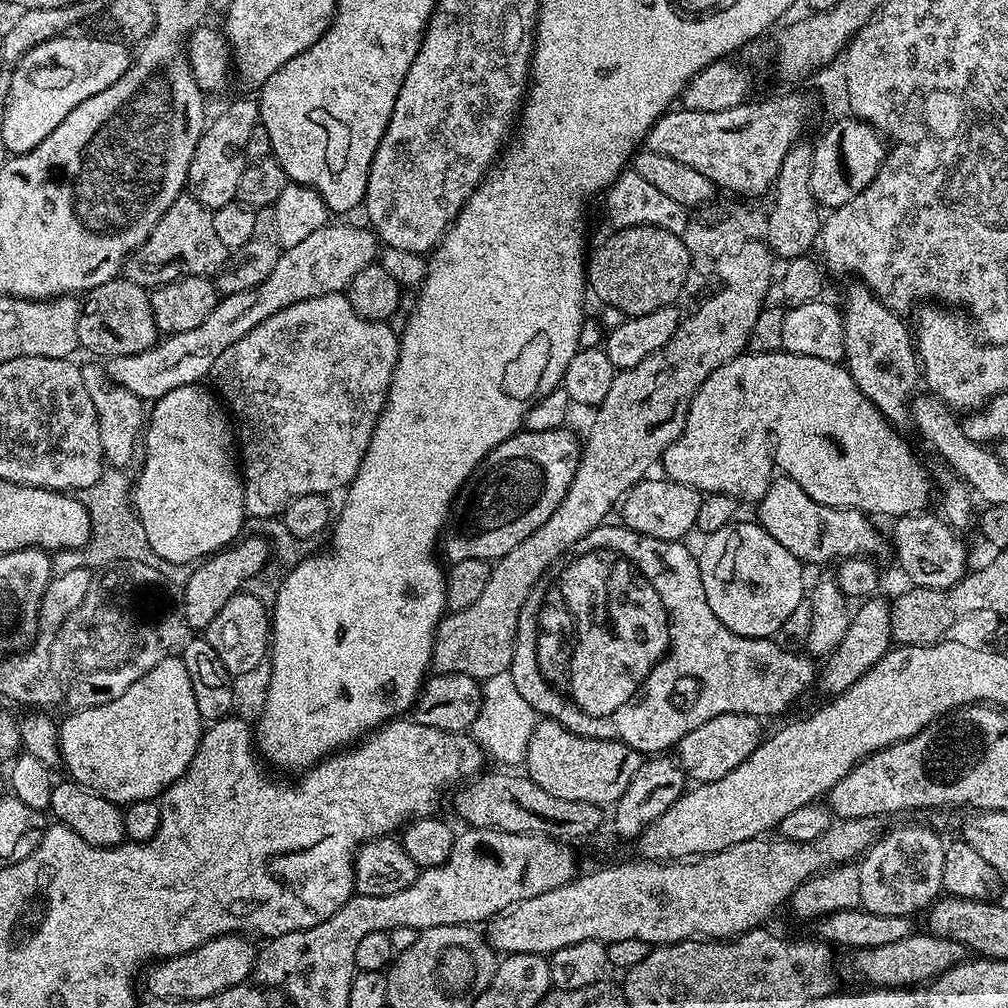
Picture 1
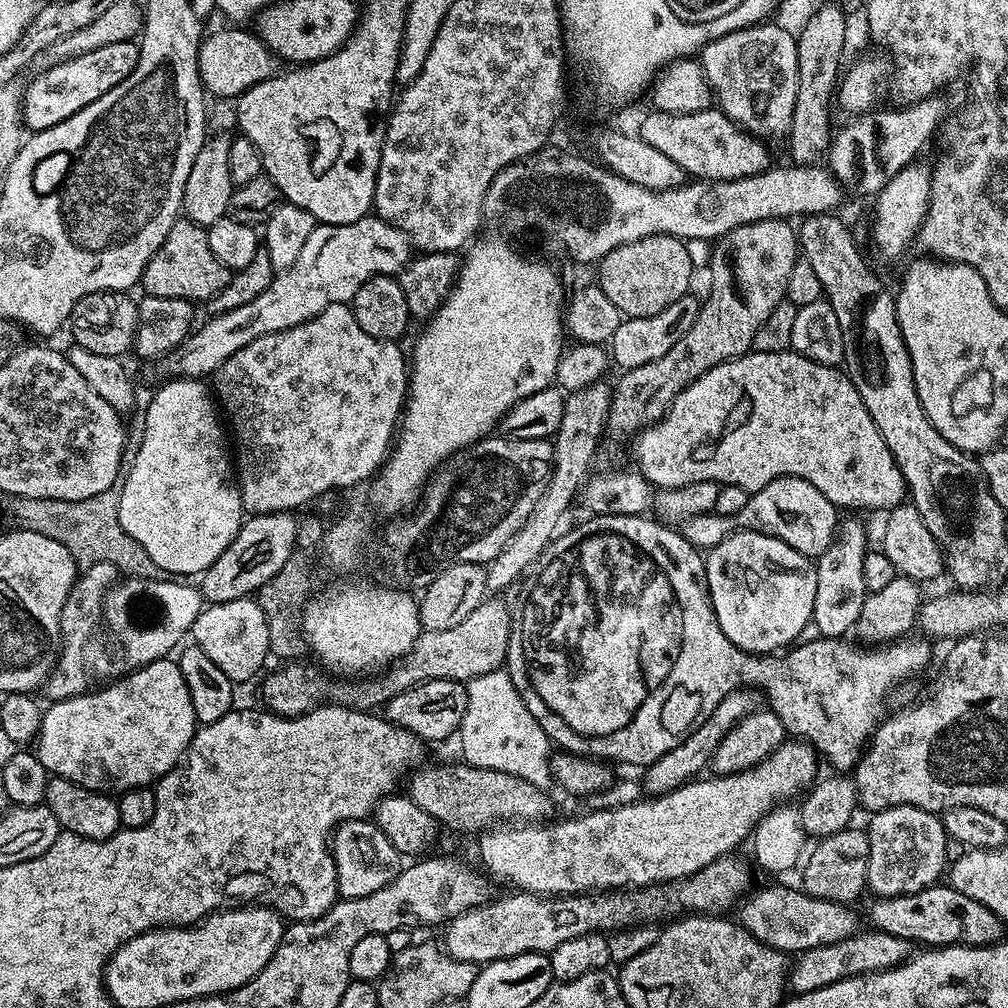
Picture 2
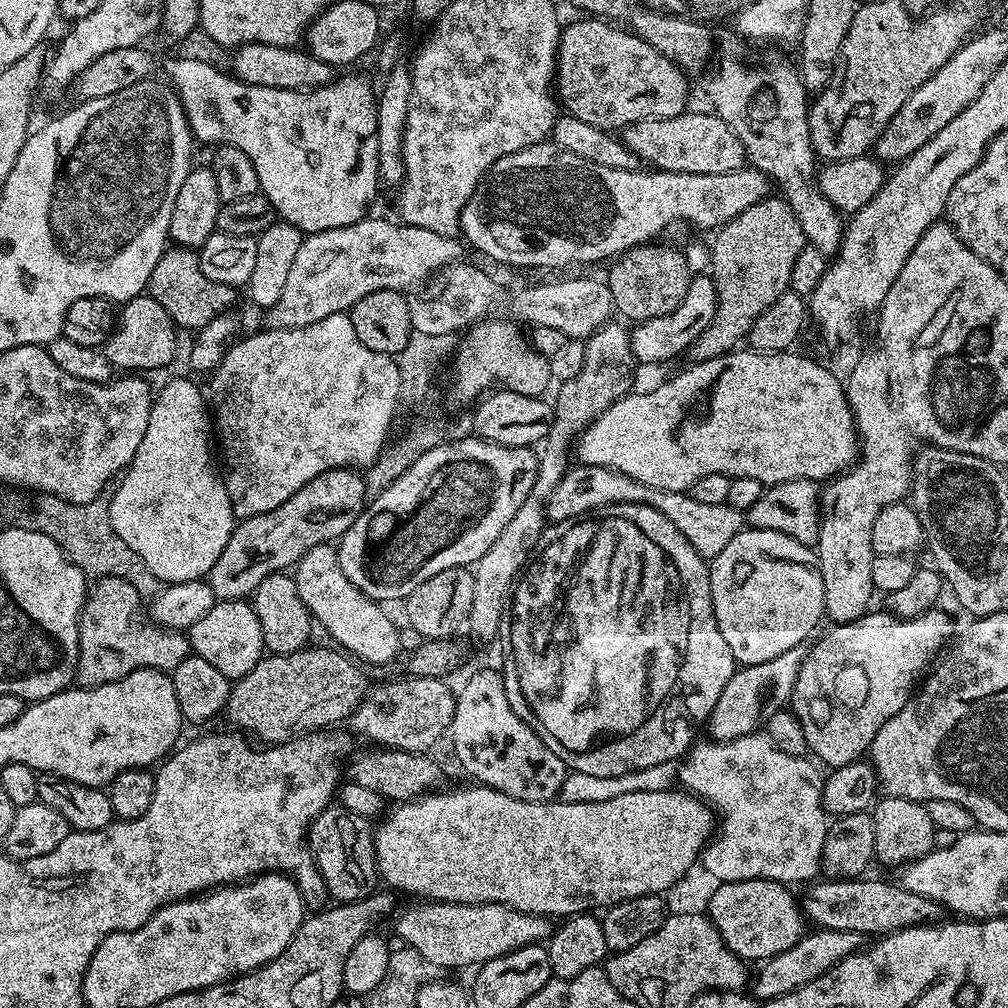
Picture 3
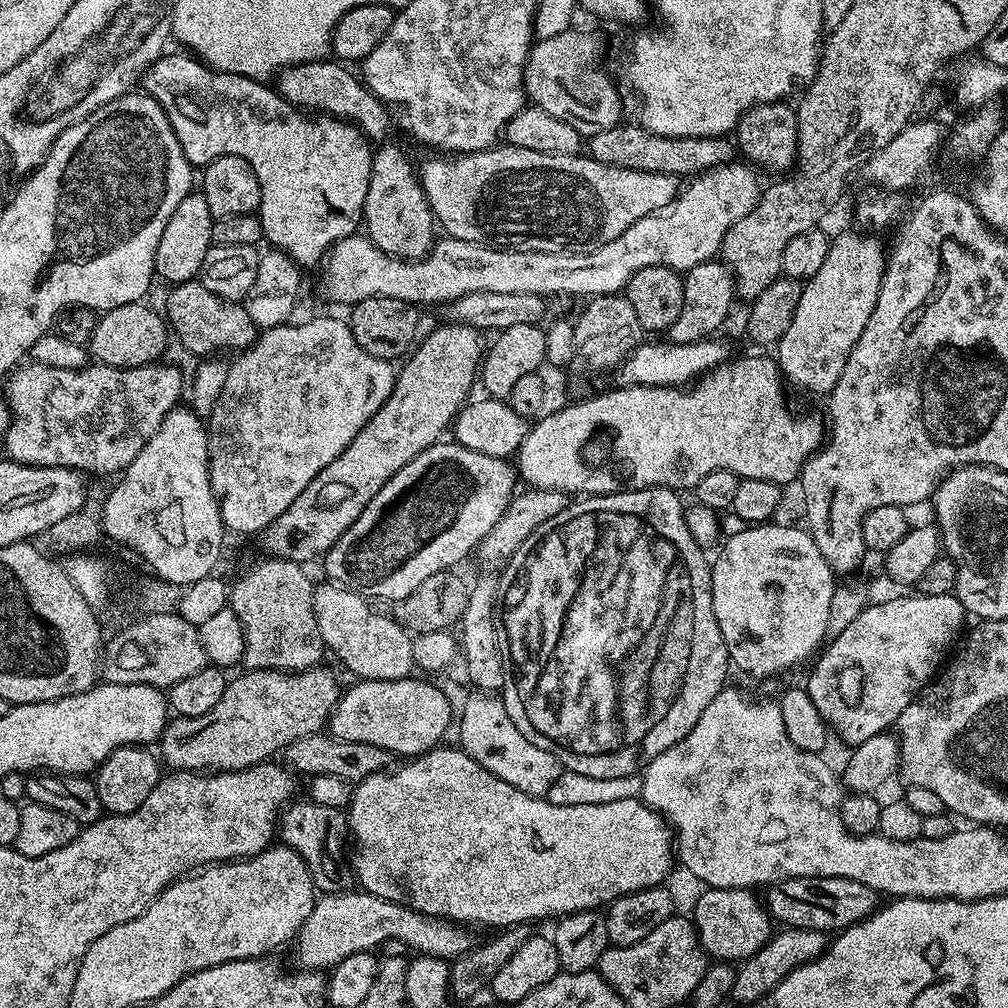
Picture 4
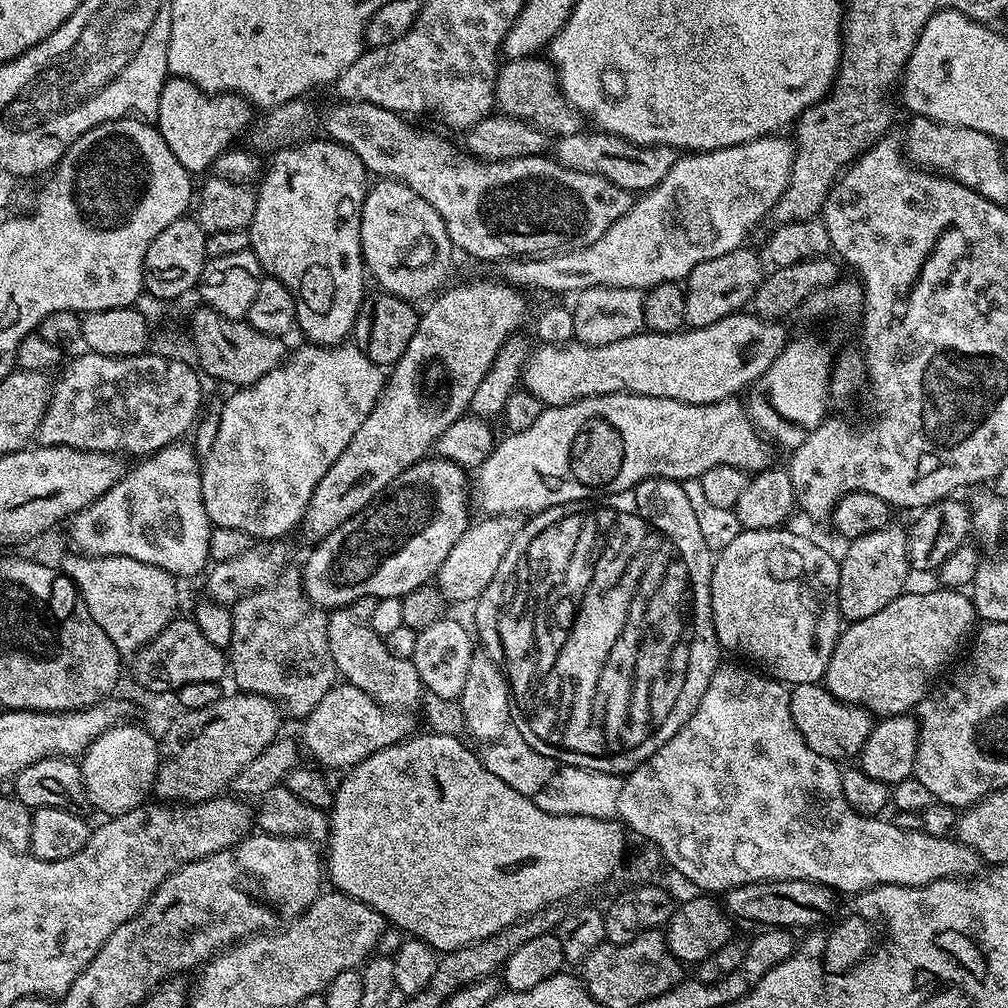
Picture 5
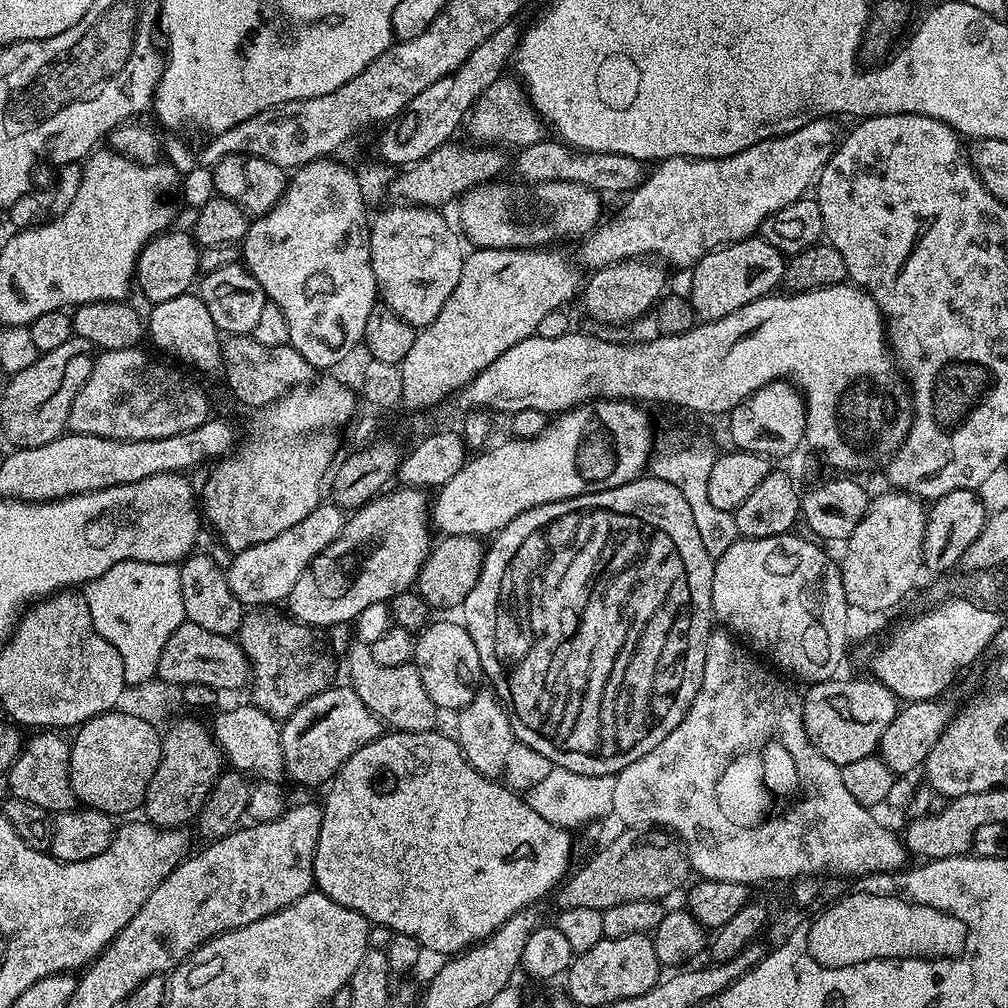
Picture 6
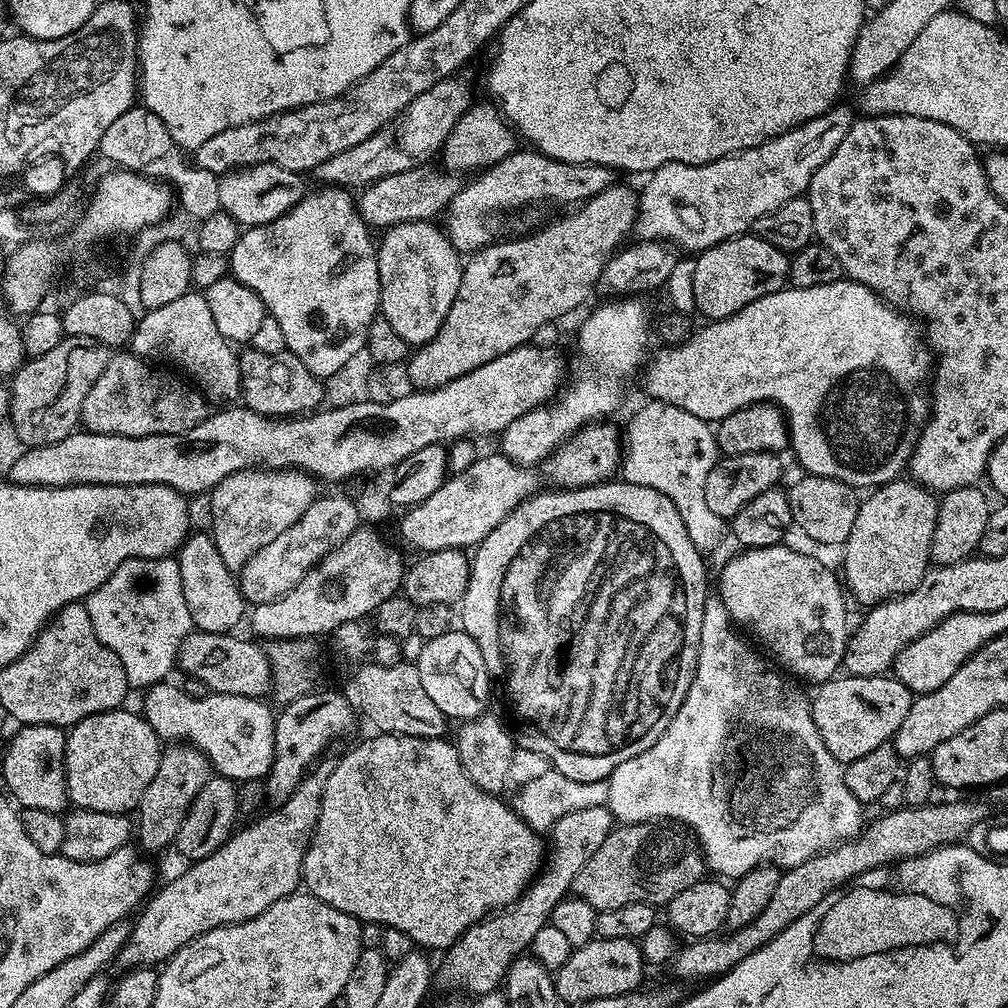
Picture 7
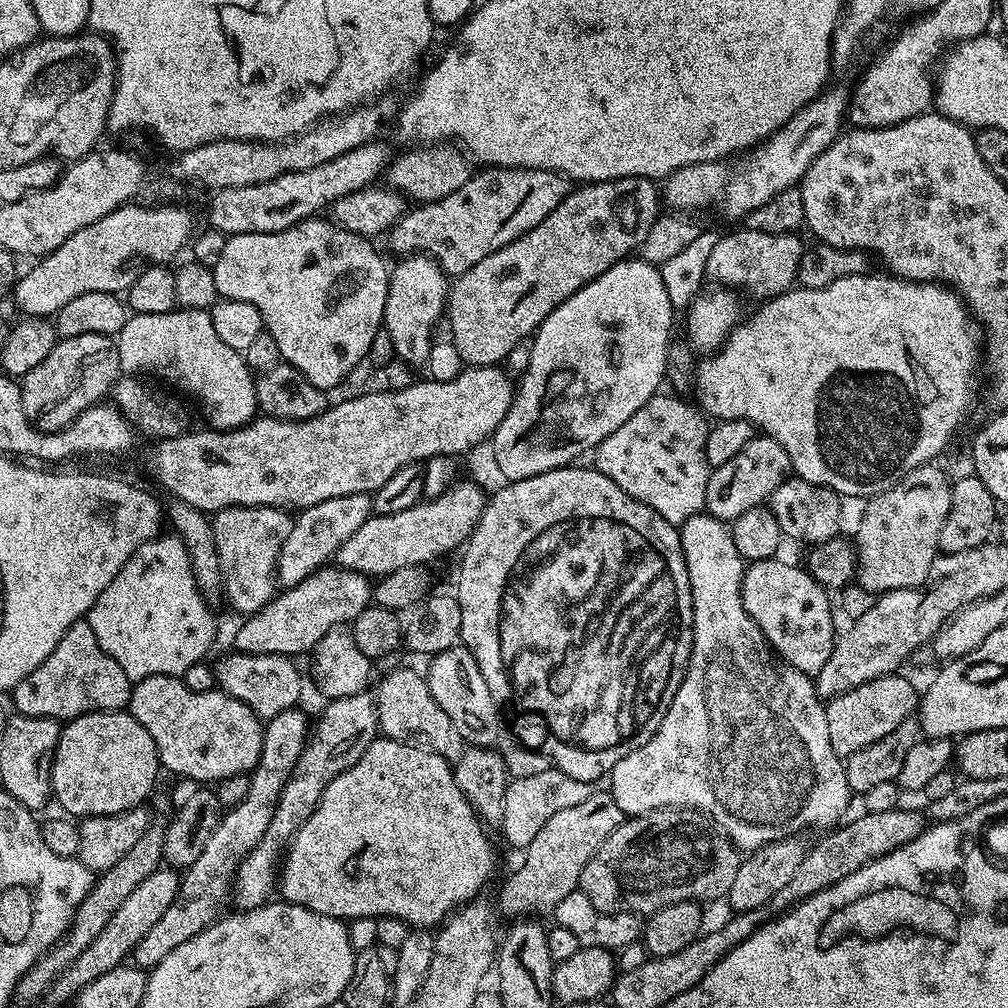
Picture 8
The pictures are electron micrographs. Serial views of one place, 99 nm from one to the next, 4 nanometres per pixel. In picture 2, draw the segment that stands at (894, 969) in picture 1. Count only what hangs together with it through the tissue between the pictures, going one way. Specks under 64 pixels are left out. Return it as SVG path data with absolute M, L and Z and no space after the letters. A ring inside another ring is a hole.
M861 930L850 938L842 938L842 942L830 942L830 946L814 946L799 953L788 973L788 988L796 994L822 990L822 986L830 986L839 980L897 968L913 952L914 945L910 940L894 938L894 934L877 930Z

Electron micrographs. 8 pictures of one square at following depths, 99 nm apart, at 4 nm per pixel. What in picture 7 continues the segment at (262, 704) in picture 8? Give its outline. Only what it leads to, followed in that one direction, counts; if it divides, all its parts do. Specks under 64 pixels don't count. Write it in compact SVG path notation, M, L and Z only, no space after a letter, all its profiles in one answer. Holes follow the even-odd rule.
M194 630L180 648L178 664L181 669L185 668L188 676L206 682L213 693L264 698L274 688L272 668L267 651L259 643L256 644L239 640L236 634L210 634Z

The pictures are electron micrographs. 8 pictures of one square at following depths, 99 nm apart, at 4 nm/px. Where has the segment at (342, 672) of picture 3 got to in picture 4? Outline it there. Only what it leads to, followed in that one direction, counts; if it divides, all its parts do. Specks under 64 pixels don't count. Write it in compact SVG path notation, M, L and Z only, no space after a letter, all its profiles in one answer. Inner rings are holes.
M324 666L300 672L274 669L254 669L242 672L241 676L233 675L229 679L222 699L212 709L206 710L206 714L198 714L198 718L176 716L169 719L158 741L159 755L169 769L178 772L215 774L237 772L242 768L253 768L256 764L271 761L275 757L272 755L275 752L277 755L283 748L290 746L290 742L298 742L298 738L306 738L310 734L320 732L327 725L328 718L332 715L342 695L342 684L339 684L324 669Z

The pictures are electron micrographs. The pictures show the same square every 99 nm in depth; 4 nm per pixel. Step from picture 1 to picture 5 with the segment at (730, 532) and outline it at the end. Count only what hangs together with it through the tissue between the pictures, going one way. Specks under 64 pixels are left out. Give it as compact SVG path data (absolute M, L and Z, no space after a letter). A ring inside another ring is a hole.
M787 527L742 531L730 546L715 557L712 565L712 617L721 649L737 652L745 661L763 670L782 684L819 684L830 666L834 646L842 631L838 606L837 557L819 548L812 540L787 532Z

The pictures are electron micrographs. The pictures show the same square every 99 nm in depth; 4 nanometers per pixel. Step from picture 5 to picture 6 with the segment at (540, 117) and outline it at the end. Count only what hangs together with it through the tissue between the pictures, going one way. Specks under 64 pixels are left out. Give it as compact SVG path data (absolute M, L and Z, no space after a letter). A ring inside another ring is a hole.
M501 78L490 82L490 86L486 86L486 90L482 90L482 94L476 99L475 106L468 113L466 132L468 128L469 134L476 139L473 141L477 145L507 146L509 149L519 150L545 139L546 125L544 121L532 108L527 91L522 87L519 79L511 79Z

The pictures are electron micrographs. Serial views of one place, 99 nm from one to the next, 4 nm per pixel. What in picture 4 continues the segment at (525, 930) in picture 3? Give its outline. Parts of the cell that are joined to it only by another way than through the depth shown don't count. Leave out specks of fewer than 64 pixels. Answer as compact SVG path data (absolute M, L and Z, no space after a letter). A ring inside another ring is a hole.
M348 890L321 895L316 901L316 909L301 926L294 941L295 947L300 947L301 969L331 970L347 955L358 954L359 951L371 952L379 949L387 940L406 942L413 953L437 956L449 962L474 947L474 939L467 927L453 924L450 920L440 920L437 916L427 916L403 902L395 904L363 890L344 891Z

